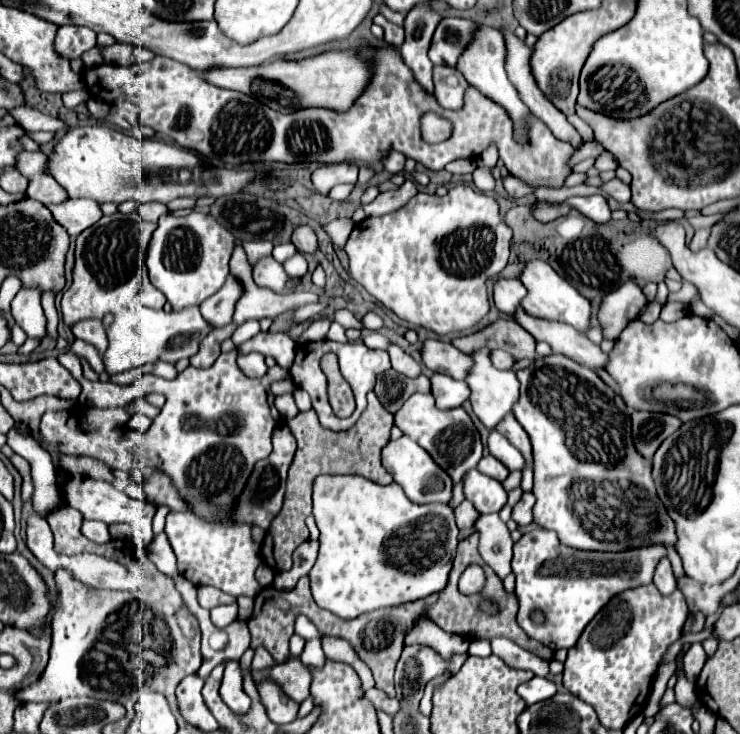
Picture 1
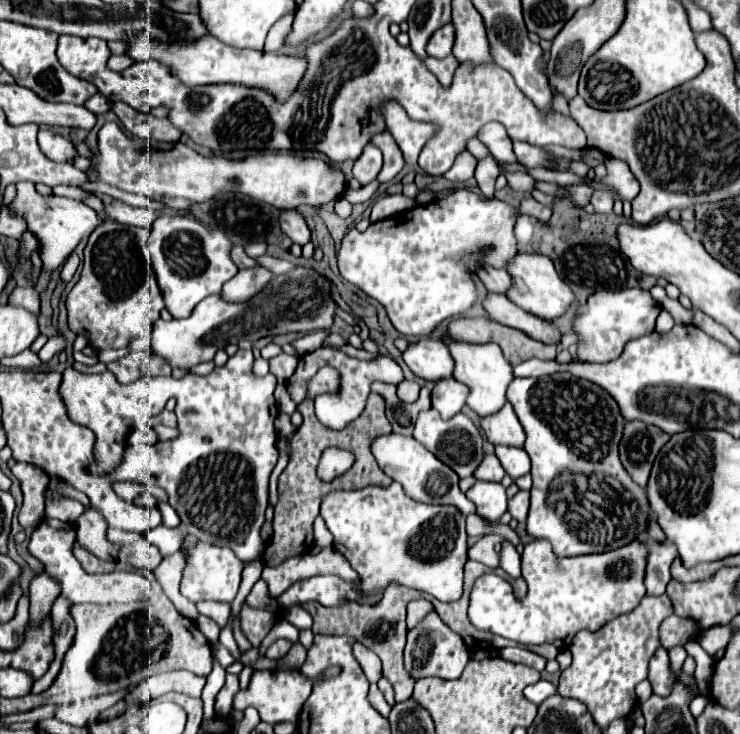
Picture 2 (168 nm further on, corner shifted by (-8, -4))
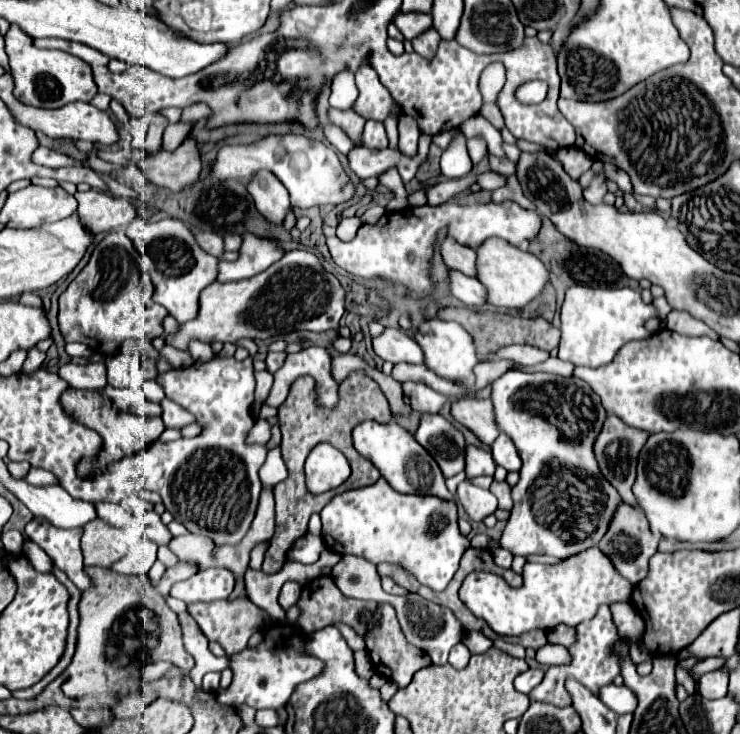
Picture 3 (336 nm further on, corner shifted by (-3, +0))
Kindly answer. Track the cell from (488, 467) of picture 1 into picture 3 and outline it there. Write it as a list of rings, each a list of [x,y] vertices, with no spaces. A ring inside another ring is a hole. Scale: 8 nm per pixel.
[[[467,446],[467,450],[465,450],[465,474],[467,474],[467,478],[493,476],[493,472],[495,472],[493,456],[481,448]]]

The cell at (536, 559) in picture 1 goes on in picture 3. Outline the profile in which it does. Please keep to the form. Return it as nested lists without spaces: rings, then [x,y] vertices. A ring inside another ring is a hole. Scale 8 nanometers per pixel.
[[[587,548],[567,560],[549,566],[549,564],[525,564],[523,586],[511,588],[505,580],[496,574],[483,571],[471,572],[461,590],[461,600],[471,608],[477,618],[483,618],[497,634],[501,636],[519,636],[533,628],[551,630],[557,624],[577,626],[595,616],[601,604],[611,602],[629,602],[633,584],[627,582],[611,564],[611,560],[595,548]]]

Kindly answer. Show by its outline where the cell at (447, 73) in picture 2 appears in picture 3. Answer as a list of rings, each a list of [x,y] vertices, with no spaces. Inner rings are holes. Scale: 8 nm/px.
[[[431,28],[427,34],[419,34],[419,38],[413,38],[411,40],[413,44],[413,50],[425,58],[433,58],[435,54],[435,48],[439,44],[439,34],[435,28]]]

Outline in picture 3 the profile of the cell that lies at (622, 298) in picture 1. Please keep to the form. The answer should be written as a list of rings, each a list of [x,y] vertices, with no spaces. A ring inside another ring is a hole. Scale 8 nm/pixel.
[[[575,284],[567,290],[561,306],[561,340],[557,356],[575,366],[597,368],[609,364],[623,344],[649,336],[643,324],[653,316],[655,308],[641,302],[639,292],[631,288],[591,288]]]

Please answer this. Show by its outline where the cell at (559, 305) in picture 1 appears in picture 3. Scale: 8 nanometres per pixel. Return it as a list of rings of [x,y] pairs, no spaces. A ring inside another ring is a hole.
[[[487,238],[483,246],[475,248],[479,258],[479,282],[487,290],[487,304],[505,306],[505,308],[523,308],[535,296],[543,292],[543,286],[549,282],[549,272],[539,258],[529,252],[521,252],[517,246],[503,242],[499,238]]]

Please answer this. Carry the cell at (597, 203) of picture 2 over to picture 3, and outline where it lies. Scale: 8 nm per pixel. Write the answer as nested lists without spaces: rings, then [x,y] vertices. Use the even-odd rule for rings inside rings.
[[[587,170],[581,178],[579,178],[579,184],[583,186],[583,196],[587,202],[591,204],[599,204],[603,202],[603,196],[607,192],[607,184],[605,184],[605,176],[593,172],[593,170]]]

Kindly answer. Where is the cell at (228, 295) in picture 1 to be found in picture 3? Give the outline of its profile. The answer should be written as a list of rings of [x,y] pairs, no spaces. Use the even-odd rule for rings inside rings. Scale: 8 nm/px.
[[[243,234],[243,242],[239,248],[239,258],[235,262],[219,264],[219,282],[233,282],[251,278],[263,270],[267,270],[273,262],[281,260],[283,248],[271,238],[259,238],[255,234]]]

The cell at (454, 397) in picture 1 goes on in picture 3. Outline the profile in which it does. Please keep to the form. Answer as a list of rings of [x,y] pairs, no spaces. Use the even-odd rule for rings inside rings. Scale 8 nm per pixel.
[[[403,382],[401,384],[405,398],[409,400],[411,408],[421,414],[435,414],[441,410],[441,406],[447,402],[447,396],[435,392],[433,388],[425,384],[415,384],[415,382]]]

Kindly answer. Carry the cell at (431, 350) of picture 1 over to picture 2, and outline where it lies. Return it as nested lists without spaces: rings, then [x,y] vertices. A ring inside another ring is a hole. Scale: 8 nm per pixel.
[[[420,338],[416,344],[410,344],[402,354],[408,368],[424,380],[444,380],[452,376],[452,354],[448,344],[434,338]]]

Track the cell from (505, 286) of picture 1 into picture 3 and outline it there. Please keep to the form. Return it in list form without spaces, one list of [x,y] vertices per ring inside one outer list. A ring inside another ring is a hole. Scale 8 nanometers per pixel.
[[[447,236],[439,242],[439,252],[443,256],[443,262],[449,268],[459,270],[467,276],[477,276],[477,272],[475,272],[475,252],[471,248],[461,246],[453,238]]]

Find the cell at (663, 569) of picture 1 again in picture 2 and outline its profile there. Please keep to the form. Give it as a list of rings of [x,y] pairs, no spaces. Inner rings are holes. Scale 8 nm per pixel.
[[[644,538],[644,542],[650,548],[650,556],[648,556],[648,574],[646,574],[646,588],[648,594],[652,596],[660,596],[666,592],[668,582],[672,580],[670,574],[670,566],[674,562],[676,554],[676,546],[672,546],[672,542],[652,542],[648,538]]]

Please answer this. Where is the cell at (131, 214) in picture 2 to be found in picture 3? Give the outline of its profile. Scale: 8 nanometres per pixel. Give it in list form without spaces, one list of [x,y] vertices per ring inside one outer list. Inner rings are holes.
[[[97,190],[77,192],[75,198],[79,202],[77,212],[79,212],[81,220],[85,222],[85,226],[89,230],[95,230],[95,234],[125,226],[137,214],[135,206],[131,202],[113,198],[107,192],[97,192]]]

